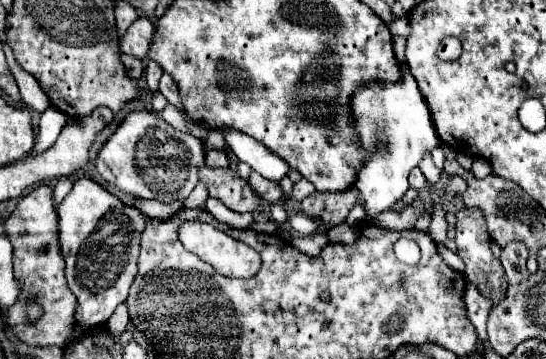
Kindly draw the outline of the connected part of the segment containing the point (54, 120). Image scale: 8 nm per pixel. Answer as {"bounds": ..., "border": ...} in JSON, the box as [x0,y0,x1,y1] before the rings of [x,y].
{"bounds":[29,107,67,155],"border":[[[49,107],[43,115],[41,115],[41,123],[39,123],[39,135],[37,135],[37,141],[35,141],[35,147],[29,155],[39,155],[43,153],[45,149],[49,149],[49,145],[55,143],[55,139],[59,137],[61,129],[65,127],[67,123],[67,117],[55,109],[55,107]]]}

